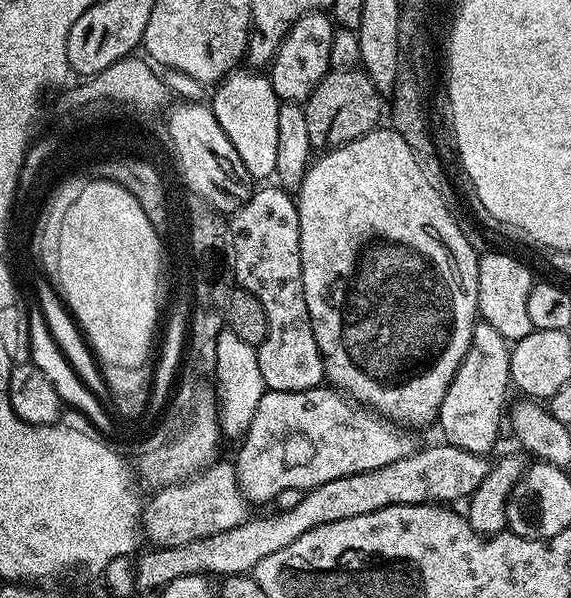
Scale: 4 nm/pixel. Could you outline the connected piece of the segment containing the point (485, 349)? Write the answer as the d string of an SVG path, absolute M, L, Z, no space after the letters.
M480 321L472 331L472 347L466 353L438 416L438 428L449 444L468 450L472 454L487 456L500 435L500 418L505 418L510 392L510 343L494 329L494 325Z

